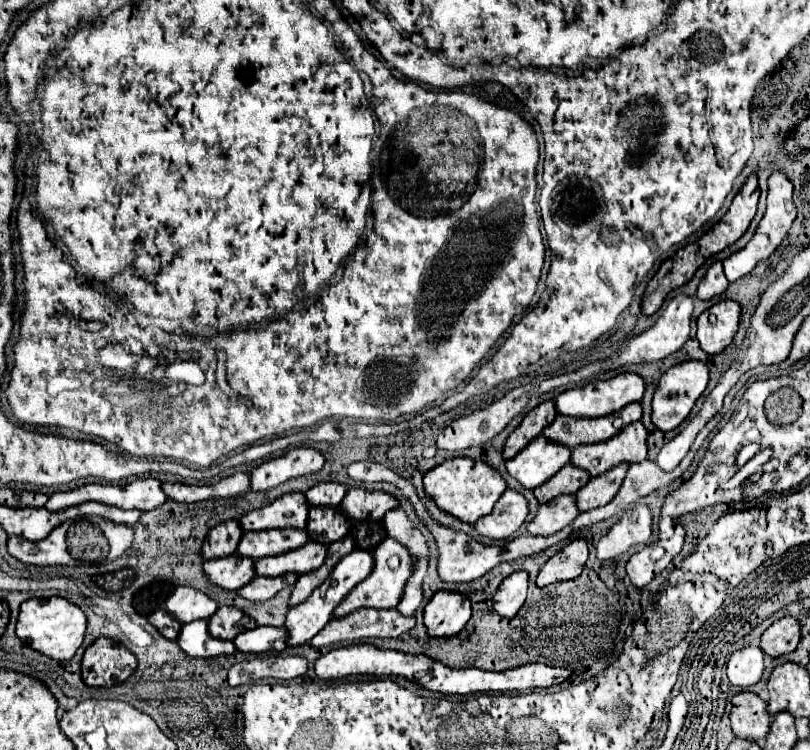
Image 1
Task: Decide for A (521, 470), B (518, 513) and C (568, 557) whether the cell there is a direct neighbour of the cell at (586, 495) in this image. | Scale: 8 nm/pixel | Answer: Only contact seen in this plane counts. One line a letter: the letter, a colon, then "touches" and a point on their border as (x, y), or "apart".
A: apart
B: apart
C: apart

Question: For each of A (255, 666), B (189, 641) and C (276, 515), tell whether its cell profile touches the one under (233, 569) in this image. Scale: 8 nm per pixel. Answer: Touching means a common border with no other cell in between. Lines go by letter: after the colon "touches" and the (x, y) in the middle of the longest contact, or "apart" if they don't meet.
A: apart
B: apart
C: apart

